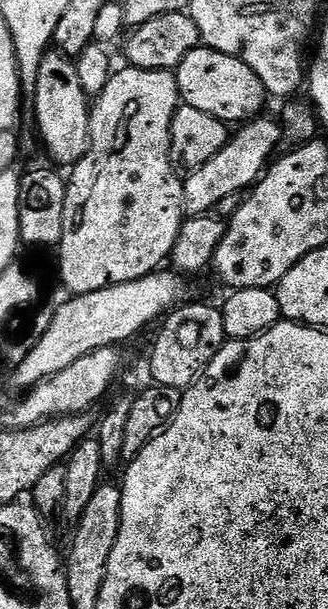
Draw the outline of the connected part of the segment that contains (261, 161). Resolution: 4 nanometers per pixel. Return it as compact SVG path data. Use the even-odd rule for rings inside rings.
M255 118L243 123L231 135L224 150L216 154L216 158L204 162L204 166L200 166L195 172L185 177L182 185L182 206L191 217L210 212L218 202L224 201L224 198L245 193L247 189L258 183L271 163L272 155L270 154L282 140L281 123L277 119L266 119Z

